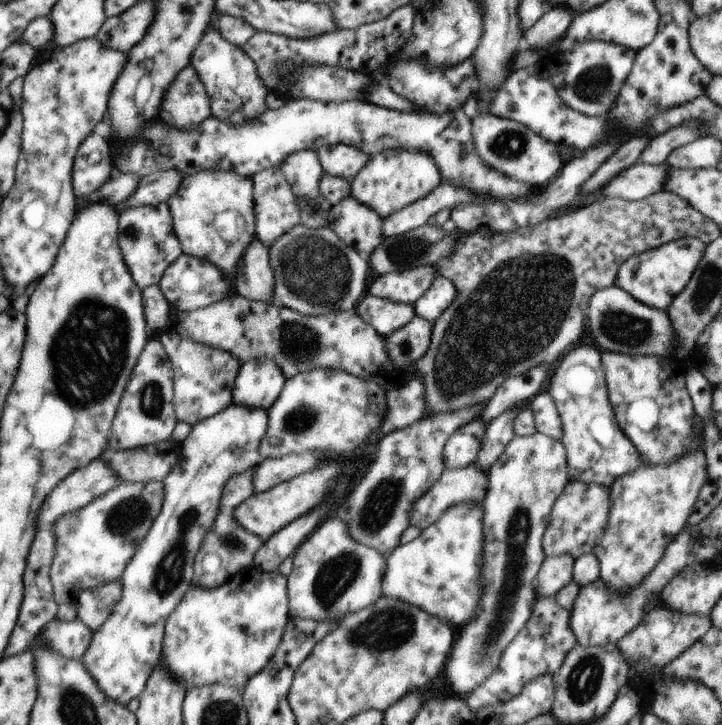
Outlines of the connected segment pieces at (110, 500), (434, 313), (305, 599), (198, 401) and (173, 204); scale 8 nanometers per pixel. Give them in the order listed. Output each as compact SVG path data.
M121 481L118 486L108 490L106 494L98 496L84 508L76 510L74 514L60 516L52 530L56 534L56 556L52 562L50 578L52 578L53 598L57 606L60 604L76 604L82 592L97 589L104 584L112 584L120 580L120 574L128 566L132 556L136 554L140 542L148 534L154 520L160 514L160 506L165 501L165 487L162 481L128 482Z
M436 274L430 288L413 305L416 317L428 320L428 323L433 324L440 318L442 312L454 302L456 296L458 296L456 286L448 278Z
M325 520L294 554L294 570L288 578L291 618L338 622L346 614L362 610L382 596L387 558L376 548L366 548L354 542L342 520Z
M171 328L165 332L166 334L160 333L158 340L172 368L173 406L177 421L194 426L228 408L232 403L232 392L240 370L238 360L226 350L184 340L183 337L174 334Z
M204 170L194 176L186 176L178 194L168 198L166 204L183 254L222 268L222 272L232 280L230 296L234 296L234 274L238 272L238 262L256 237L252 180L234 172Z

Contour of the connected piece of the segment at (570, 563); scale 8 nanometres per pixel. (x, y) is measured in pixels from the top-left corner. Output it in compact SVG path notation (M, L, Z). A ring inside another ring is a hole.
M568 554L545 557L535 580L535 593L539 598L548 598L558 593L568 582L573 581L575 559Z

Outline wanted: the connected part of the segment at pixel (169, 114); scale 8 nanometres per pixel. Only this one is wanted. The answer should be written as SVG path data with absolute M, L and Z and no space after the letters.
M192 66L184 68L172 88L168 88L168 96L164 96L164 104L160 110L162 122L168 126L190 130L196 128L202 120L210 116L210 98Z

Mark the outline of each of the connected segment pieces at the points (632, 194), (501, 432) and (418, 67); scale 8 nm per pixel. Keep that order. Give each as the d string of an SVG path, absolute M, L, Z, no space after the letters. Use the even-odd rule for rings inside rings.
M632 164L630 168L622 170L602 188L604 196L618 196L624 200L640 200L658 190L666 180L666 170L662 166L648 166L648 164Z
M510 408L488 423L478 457L474 462L486 474L489 474L492 464L503 456L506 446L515 438L513 425L516 414L517 408Z
M400 60L394 68L390 68L388 84L390 84L390 88L394 84L394 92L398 92L406 100L410 100L416 110L444 114L444 112L466 106L466 102L472 96L472 88L476 86L476 78L474 78L474 68L472 68L470 60L466 60L464 64L458 64L458 66L444 68L444 70L424 68L424 64L420 64L418 60L412 60L412 62Z

